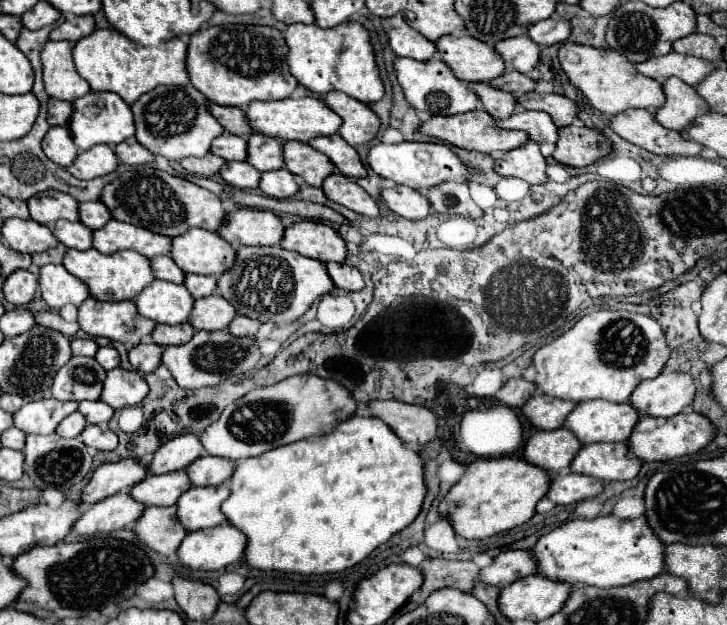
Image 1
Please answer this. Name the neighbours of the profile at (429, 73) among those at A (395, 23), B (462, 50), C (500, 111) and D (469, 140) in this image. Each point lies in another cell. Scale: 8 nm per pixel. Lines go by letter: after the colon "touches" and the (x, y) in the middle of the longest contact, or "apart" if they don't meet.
A: touches (428, 59)
B: touches (450, 69)
C: touches (474, 93)
D: touches (458, 113)

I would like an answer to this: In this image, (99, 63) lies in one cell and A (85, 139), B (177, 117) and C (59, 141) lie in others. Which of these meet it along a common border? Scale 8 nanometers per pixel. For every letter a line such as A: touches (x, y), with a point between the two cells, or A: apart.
A: touches (115, 93)
B: touches (156, 87)
C: apart

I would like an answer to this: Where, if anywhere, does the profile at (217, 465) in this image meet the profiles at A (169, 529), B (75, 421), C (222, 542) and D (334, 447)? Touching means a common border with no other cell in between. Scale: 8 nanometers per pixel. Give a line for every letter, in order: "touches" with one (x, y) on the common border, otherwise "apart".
A: apart
B: apart
C: apart
D: touches (232, 473)

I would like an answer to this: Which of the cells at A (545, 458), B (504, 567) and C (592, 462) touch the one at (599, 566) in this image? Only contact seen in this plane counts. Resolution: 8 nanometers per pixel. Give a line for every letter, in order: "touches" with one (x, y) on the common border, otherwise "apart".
A: apart
B: touches (535, 559)
C: apart

